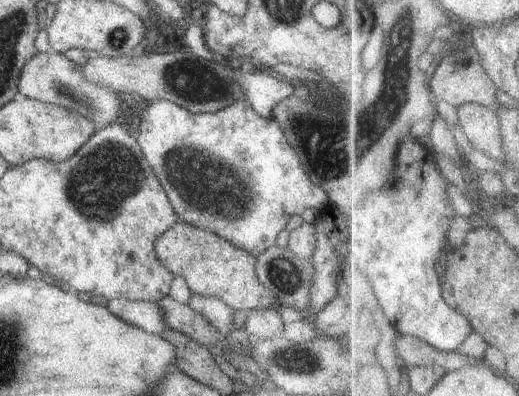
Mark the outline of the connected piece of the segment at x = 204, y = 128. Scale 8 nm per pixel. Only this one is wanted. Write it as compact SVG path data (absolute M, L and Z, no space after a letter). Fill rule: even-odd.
M237 100L230 103L230 106L226 110L220 110L216 114L192 114L185 108L178 106L170 101L152 101L147 103L141 103L139 108L136 110L141 118L141 126L139 128L140 146L142 146L142 152L146 156L146 160L150 162L154 174L160 181L162 188L168 195L168 200L171 202L172 208L176 211L179 222L186 223L226 238L228 242L236 244L238 248L244 248L246 252L252 252L254 256L258 256L260 252L264 252L267 248L270 248L276 244L276 237L278 233L284 229L289 220L294 215L301 215L306 208L316 208L316 210L322 211L327 210L331 205L329 198L323 188L320 185L315 185L309 176L306 176L306 172L302 170L300 166L300 160L296 158L294 150L290 148L290 144L286 142L284 134L282 134L282 123L276 119L270 117L270 120L261 117L247 102L247 100Z

